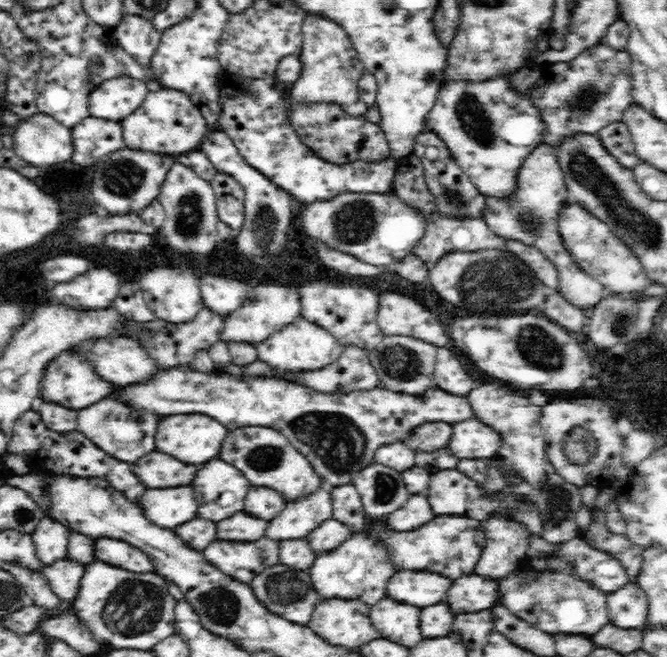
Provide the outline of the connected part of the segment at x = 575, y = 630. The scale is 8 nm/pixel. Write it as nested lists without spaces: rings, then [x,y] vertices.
[[[524,563],[501,580],[501,588],[500,602],[510,612],[554,636],[562,633],[594,636],[612,622],[609,593],[573,573],[558,569],[538,570]]]

